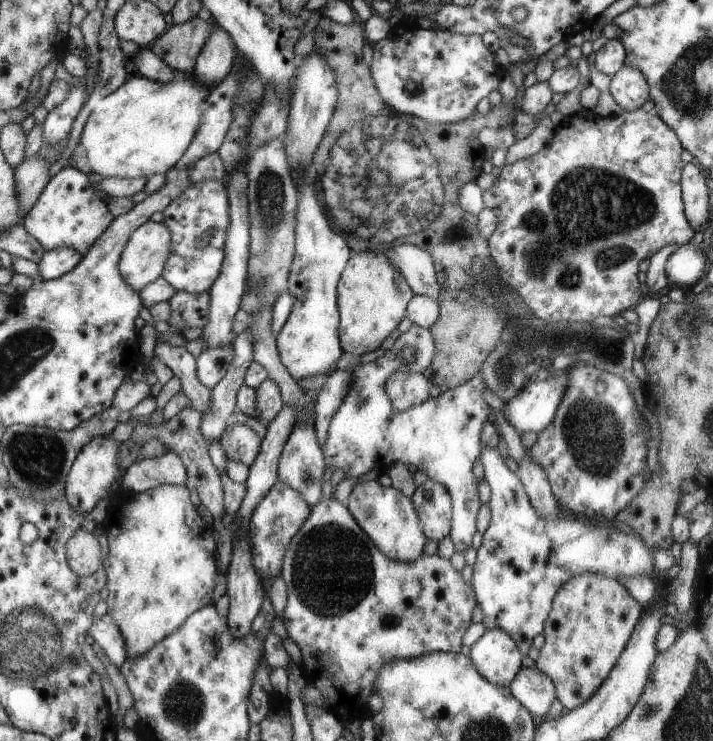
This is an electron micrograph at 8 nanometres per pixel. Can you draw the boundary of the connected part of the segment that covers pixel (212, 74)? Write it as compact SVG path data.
M214 24L213 33L197 57L192 76L204 86L218 85L232 70L236 49L232 36Z

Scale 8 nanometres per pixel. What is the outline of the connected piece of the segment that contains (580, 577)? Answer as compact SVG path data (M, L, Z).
M593 571L574 575L561 585L546 619L545 642L535 665L556 684L560 702L567 711L589 701L616 668L621 654L641 620L642 606L618 580L608 580Z

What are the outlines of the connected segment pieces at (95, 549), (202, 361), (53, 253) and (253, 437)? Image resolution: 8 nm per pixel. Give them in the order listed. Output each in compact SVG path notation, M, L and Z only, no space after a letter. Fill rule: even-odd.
M78 530L70 537L66 546L69 565L76 574L87 577L102 567L102 548L94 534L87 530Z
M233 342L228 346L216 346L203 350L197 357L196 372L200 382L208 388L214 388L226 376L233 358Z
M74 248L52 249L44 252L42 260L37 262L42 280L54 280L76 268L82 260L82 254Z
M231 420L220 438L220 444L228 460L250 466L260 452L262 440L262 436L258 436L251 427Z

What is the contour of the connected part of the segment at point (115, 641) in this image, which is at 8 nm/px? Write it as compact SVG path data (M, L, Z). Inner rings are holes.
M108 613L100 618L92 617L87 638L97 649L104 650L105 657L109 662L122 670L124 662L128 659L126 640L120 632L120 627Z

